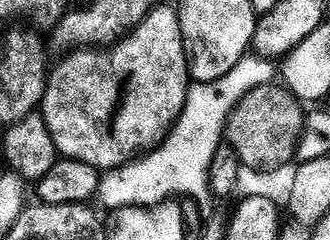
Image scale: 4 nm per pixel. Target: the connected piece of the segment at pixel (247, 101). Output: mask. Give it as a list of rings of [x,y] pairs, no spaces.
[[[277,81],[247,92],[230,113],[227,124],[227,143],[241,158],[240,166],[280,171],[286,164],[292,164],[305,132],[307,112],[303,108],[301,99]]]

